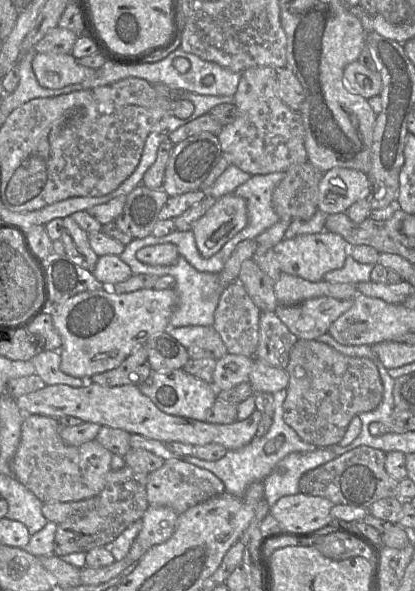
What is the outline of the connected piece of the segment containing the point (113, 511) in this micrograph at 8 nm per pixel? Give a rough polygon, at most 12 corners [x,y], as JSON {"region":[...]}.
{"region":[[111,470],[96,507],[57,524],[54,554],[114,541],[148,508],[147,473]]}

